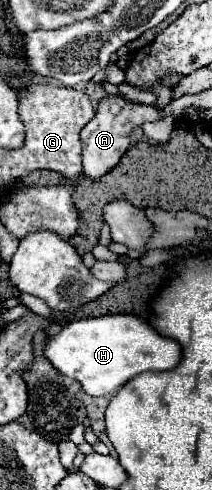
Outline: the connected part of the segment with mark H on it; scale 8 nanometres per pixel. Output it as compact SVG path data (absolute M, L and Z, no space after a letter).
M104 315L68 323L58 335L48 337L44 355L62 375L76 379L88 395L102 397L116 393L144 371L172 371L182 361L182 347L136 315Z

